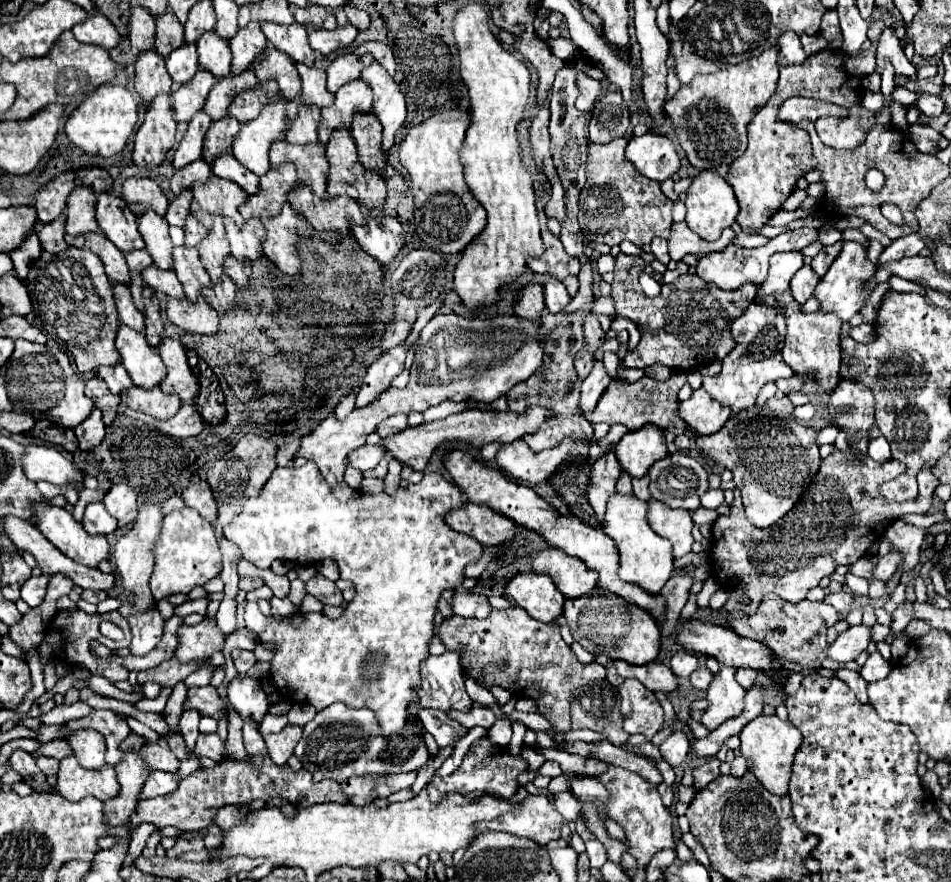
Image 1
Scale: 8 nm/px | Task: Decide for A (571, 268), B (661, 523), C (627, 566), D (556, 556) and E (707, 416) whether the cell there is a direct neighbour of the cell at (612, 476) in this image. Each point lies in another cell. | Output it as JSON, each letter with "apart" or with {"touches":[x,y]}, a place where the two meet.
{"A":"apart","B":"apart","C":{"touches":[606,510]},"D":"apart","E":"apart"}

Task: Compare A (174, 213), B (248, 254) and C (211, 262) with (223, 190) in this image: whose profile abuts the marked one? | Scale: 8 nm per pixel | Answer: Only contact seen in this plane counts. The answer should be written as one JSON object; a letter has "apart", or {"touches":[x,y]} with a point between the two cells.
{"A":{"touches":[191,201]},"B":{"touches":[234,222]},"C":{"touches":[212,220]}}

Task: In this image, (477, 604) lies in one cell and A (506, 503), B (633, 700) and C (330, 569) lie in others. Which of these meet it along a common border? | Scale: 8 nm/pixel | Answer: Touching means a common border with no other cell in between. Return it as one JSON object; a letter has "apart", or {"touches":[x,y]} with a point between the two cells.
{"A":"apart","B":"apart","C":"apart"}

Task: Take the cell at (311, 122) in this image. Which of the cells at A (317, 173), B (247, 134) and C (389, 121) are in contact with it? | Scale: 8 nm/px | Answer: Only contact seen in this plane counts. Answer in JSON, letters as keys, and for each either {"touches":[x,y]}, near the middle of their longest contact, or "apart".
{"A":{"touches":[301,145]},"B":{"touches":[292,120]},"C":"apart"}

